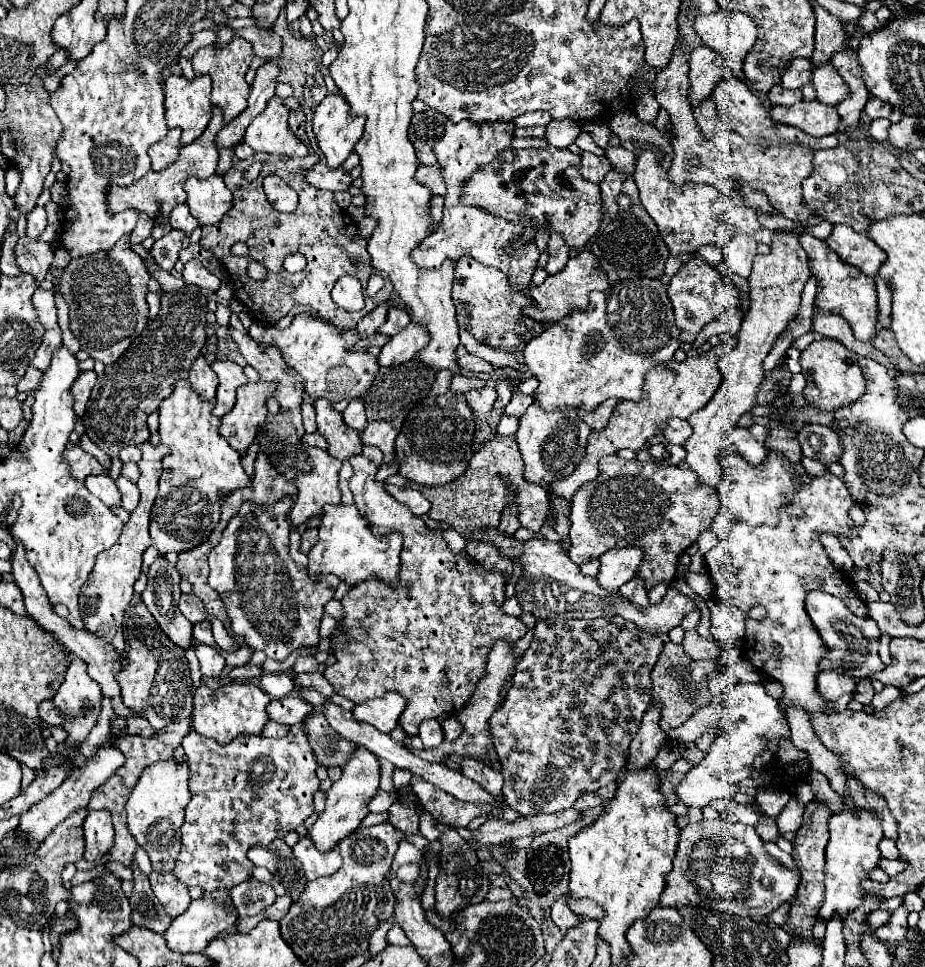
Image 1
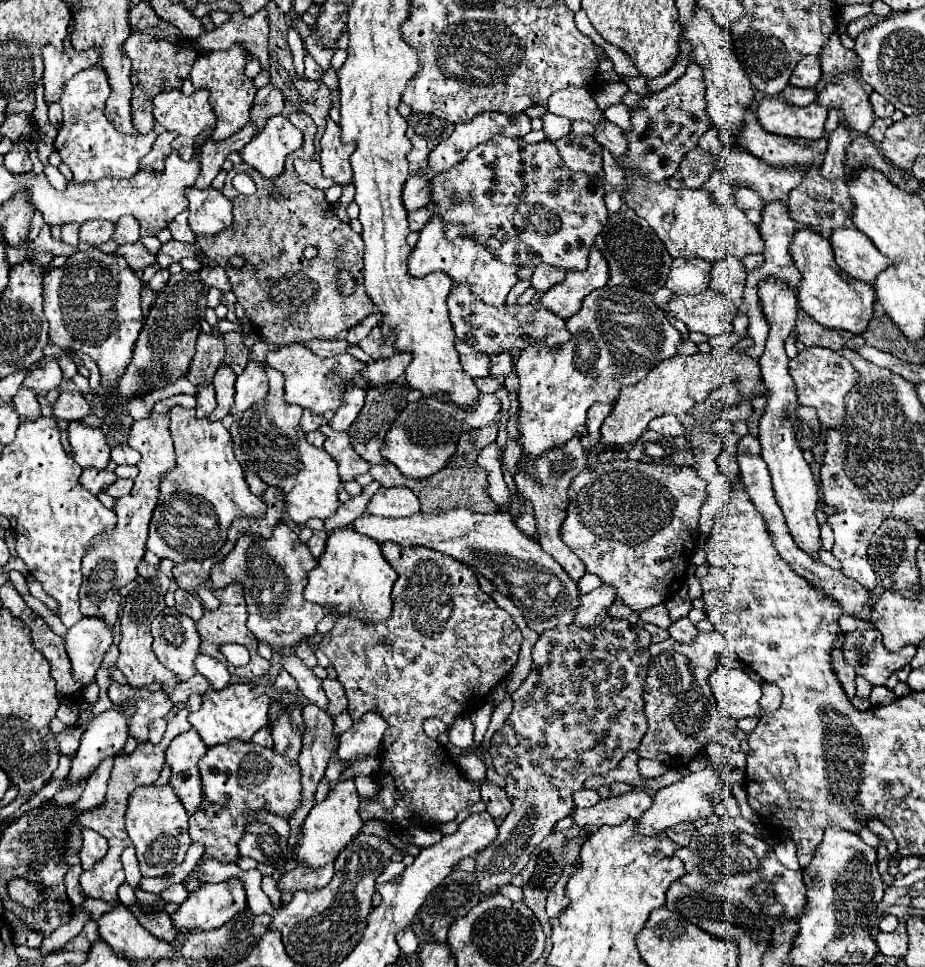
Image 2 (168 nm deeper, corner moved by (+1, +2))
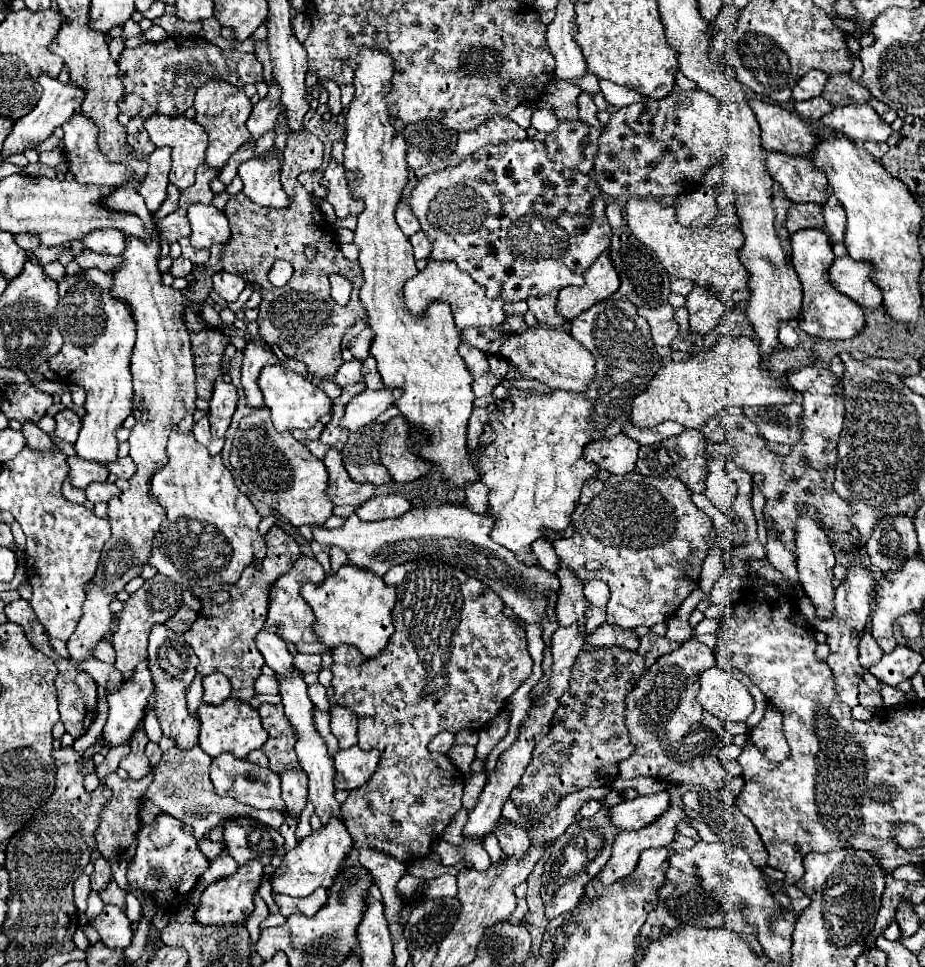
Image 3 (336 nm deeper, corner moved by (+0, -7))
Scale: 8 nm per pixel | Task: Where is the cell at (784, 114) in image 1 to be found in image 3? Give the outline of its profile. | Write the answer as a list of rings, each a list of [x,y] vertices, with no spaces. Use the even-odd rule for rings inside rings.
[[[750,100],[748,104],[762,130],[762,148],[794,156],[808,156],[816,148],[816,128],[798,114],[762,100]]]

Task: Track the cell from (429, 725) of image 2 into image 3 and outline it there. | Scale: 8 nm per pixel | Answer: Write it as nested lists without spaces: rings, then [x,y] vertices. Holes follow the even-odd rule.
[[[438,732],[430,744],[428,744],[428,750],[430,752],[448,752],[454,744],[454,734],[452,732]]]

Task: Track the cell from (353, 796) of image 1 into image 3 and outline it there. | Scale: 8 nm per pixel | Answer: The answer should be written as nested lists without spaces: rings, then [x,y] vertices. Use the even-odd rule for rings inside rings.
[[[330,818],[328,824],[324,824],[320,830],[314,830],[310,836],[300,840],[300,844],[284,856],[282,864],[274,870],[274,880],[272,880],[274,892],[290,894],[294,898],[304,898],[310,896],[320,886],[330,888],[330,884],[338,874],[338,868],[342,866],[342,860],[352,852],[352,848],[354,848],[352,836],[348,834],[344,822],[340,818]]]

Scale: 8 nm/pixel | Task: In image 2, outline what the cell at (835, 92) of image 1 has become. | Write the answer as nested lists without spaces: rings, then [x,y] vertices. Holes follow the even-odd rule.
[[[843,75],[839,81],[831,81],[831,85],[819,93],[817,103],[827,109],[841,109],[843,123],[859,133],[867,133],[875,121],[869,95],[853,75]]]

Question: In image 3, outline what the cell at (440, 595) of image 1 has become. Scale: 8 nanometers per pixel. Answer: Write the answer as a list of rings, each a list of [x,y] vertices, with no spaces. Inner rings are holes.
[[[406,562],[400,566],[392,566],[386,574],[384,574],[388,584],[394,584],[398,590],[398,602],[394,608],[394,634],[388,642],[388,646],[380,652],[380,658],[372,658],[372,662],[364,662],[364,658],[360,658],[360,650],[356,650],[356,646],[338,646],[336,650],[330,650],[332,654],[332,688],[334,688],[334,696],[336,702],[342,706],[348,706],[356,712],[358,716],[358,746],[368,750],[368,748],[378,748],[380,752],[380,762],[376,772],[372,774],[372,778],[366,782],[366,786],[360,786],[356,790],[352,790],[346,798],[346,802],[342,804],[342,820],[348,828],[348,832],[354,838],[354,848],[376,848],[382,850],[386,854],[396,856],[400,862],[412,862],[416,858],[424,858],[430,854],[430,846],[432,842],[440,840],[444,828],[452,822],[454,814],[462,808],[462,794],[464,794],[464,774],[454,768],[454,764],[450,762],[450,758],[446,754],[432,754],[426,746],[430,742],[430,738],[442,730],[448,732],[460,732],[460,730],[480,730],[488,720],[492,720],[504,706],[506,700],[514,694],[514,690],[532,674],[532,658],[528,654],[526,633],[522,628],[518,628],[510,618],[506,618],[502,614],[502,600],[498,598],[496,592],[492,592],[490,588],[486,588],[482,582],[478,582],[476,578],[466,576],[462,570],[444,564],[444,562]]]

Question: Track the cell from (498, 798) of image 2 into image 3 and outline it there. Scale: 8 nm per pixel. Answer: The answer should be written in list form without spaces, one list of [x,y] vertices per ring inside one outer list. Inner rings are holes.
[[[504,820],[498,824],[498,828],[494,830],[500,846],[502,846],[502,852],[504,854],[510,854],[510,856],[524,856],[524,852],[528,850],[530,842],[528,842],[528,834],[524,828],[520,828],[520,824],[512,822],[512,820]]]

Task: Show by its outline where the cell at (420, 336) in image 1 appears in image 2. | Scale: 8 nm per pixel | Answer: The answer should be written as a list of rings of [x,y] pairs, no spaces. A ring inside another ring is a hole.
[[[395,353],[383,361],[369,363],[361,375],[369,387],[381,387],[387,383],[395,383],[409,363],[411,363],[409,353]]]

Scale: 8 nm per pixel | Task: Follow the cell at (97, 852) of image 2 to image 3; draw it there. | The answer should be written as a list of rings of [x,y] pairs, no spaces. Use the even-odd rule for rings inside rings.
[[[104,856],[94,860],[94,874],[90,876],[90,880],[92,880],[92,890],[94,892],[102,892],[108,886],[108,882],[110,882],[110,866],[108,866]]]

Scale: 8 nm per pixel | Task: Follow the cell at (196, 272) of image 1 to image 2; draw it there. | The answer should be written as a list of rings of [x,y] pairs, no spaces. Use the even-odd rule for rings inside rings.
[[[219,265],[217,267],[203,267],[199,271],[199,275],[201,275],[201,281],[207,283],[209,287],[217,287],[223,293],[227,293],[231,289],[231,283],[229,283],[229,277],[227,277],[225,269],[219,267]]]

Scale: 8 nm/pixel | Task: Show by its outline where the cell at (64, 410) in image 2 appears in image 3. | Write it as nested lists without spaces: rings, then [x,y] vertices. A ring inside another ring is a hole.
[[[64,408],[54,416],[54,420],[56,420],[56,432],[54,432],[56,438],[74,444],[80,432],[80,416],[74,410]]]

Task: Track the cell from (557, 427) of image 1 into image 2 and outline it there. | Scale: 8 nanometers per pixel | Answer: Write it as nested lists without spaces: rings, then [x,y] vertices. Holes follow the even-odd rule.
[[[573,437],[571,441],[567,441],[567,445],[563,449],[559,449],[559,453],[547,453],[547,457],[543,457],[543,461],[535,461],[535,473],[539,473],[539,479],[543,481],[543,485],[535,485],[535,481],[527,481],[527,477],[523,477],[523,473],[515,475],[519,493],[529,499],[533,503],[535,509],[535,521],[537,521],[537,533],[539,533],[539,545],[545,553],[549,553],[565,571],[567,575],[577,583],[583,575],[585,575],[585,563],[559,539],[559,529],[561,523],[565,521],[565,511],[567,511],[567,487],[571,483],[571,479],[581,473],[587,467],[587,455],[583,445],[579,443],[579,437]]]

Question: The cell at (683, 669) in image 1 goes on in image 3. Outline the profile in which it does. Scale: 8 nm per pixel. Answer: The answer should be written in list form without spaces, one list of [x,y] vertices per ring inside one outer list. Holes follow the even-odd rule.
[[[690,638],[672,654],[664,654],[656,660],[636,686],[626,696],[626,726],[630,730],[630,740],[636,746],[628,760],[620,762],[620,778],[654,776],[670,784],[690,784],[690,786],[722,786],[728,778],[724,764],[718,754],[730,744],[730,734],[716,716],[708,714],[698,702],[698,676],[716,666],[714,652]],[[650,708],[656,714],[648,714]],[[658,716],[658,718],[654,718]]]

